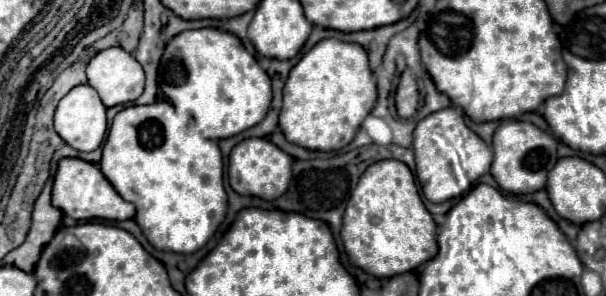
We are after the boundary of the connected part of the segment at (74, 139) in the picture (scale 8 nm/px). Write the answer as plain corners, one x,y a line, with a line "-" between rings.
77,85
57,105
55,131
73,149
77,149
77,151
95,151
103,143
105,133
107,133
105,111
107,111
107,107
103,105
103,101
99,99
97,91
91,85

